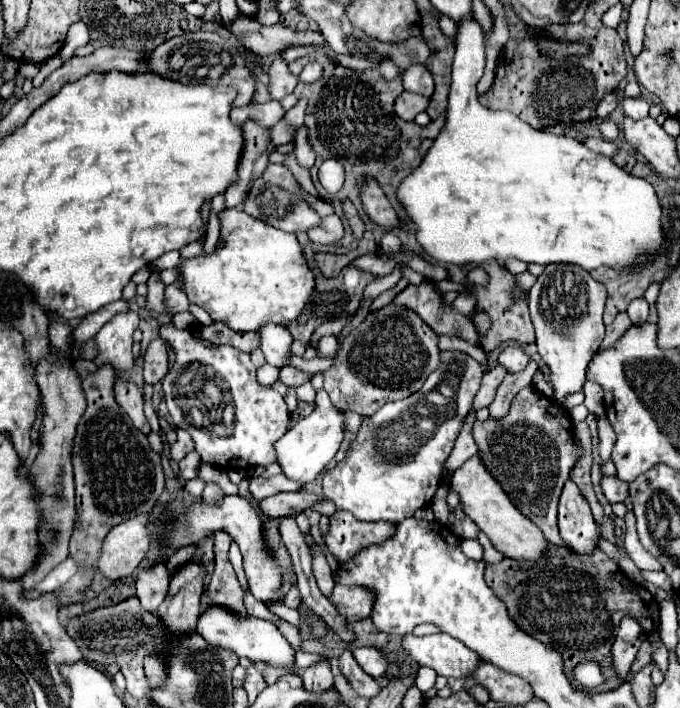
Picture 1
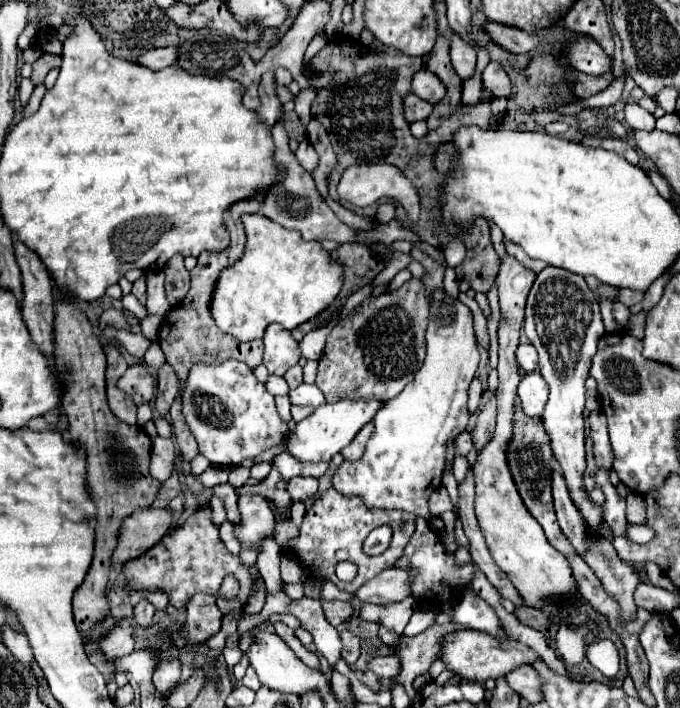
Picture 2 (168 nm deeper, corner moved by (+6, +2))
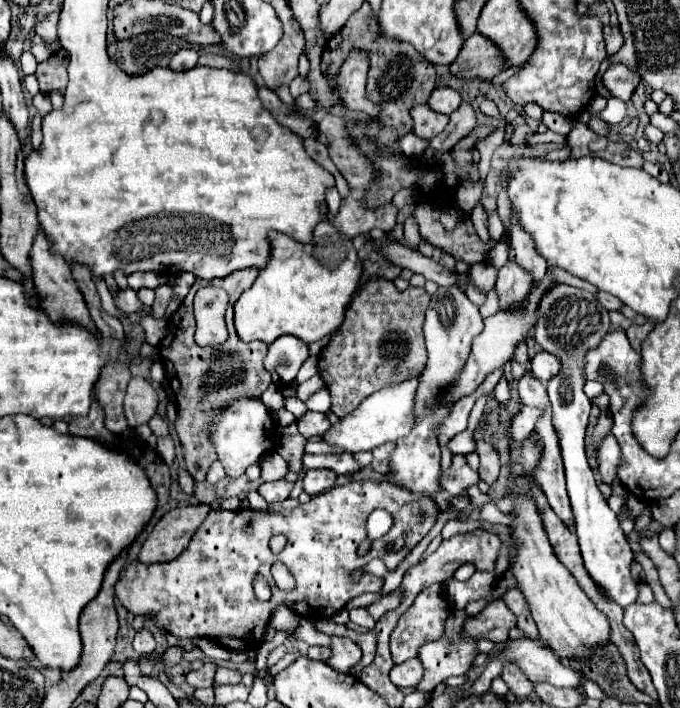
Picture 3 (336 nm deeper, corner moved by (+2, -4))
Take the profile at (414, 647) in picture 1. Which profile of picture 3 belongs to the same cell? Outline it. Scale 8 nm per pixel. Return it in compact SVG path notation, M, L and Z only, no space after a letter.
M520 638L520 640L508 640L506 646L504 646L498 654L494 654L494 656L488 660L486 670L484 670L484 678L478 680L478 682L484 682L484 692L490 690L490 682L502 674L502 668L504 668L506 662L518 666L518 668L526 674L526 678L528 678L530 682L548 682L548 684L554 684L554 686L558 686L558 688L574 688L574 686L582 684L580 672L562 666L552 650L546 650L546 648L542 648L542 646L536 646L536 644L534 644L532 640L528 640L528 638Z

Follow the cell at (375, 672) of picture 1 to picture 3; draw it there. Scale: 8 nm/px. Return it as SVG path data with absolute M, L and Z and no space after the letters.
M412 658L408 662L402 662L402 664L396 664L390 672L390 680L398 686L398 688L414 688L420 678L422 678L424 670L422 670L422 664L418 658Z

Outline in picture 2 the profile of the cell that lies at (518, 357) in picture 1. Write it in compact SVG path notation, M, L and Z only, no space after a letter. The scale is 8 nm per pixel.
M520 344L516 350L516 358L518 358L520 368L526 374L530 374L538 368L538 354L536 354L536 348L532 344Z

